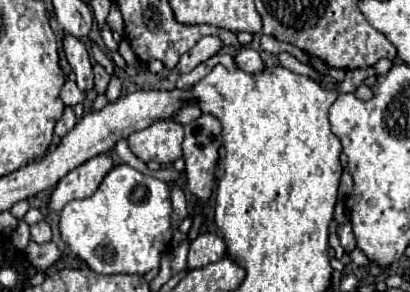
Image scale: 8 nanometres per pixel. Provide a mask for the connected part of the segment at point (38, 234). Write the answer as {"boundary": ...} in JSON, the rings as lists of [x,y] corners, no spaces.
{"boundary":[[[45,220],[33,224],[33,226],[31,226],[31,240],[37,242],[37,244],[49,242],[49,240],[51,240],[51,226],[49,226]]]}

